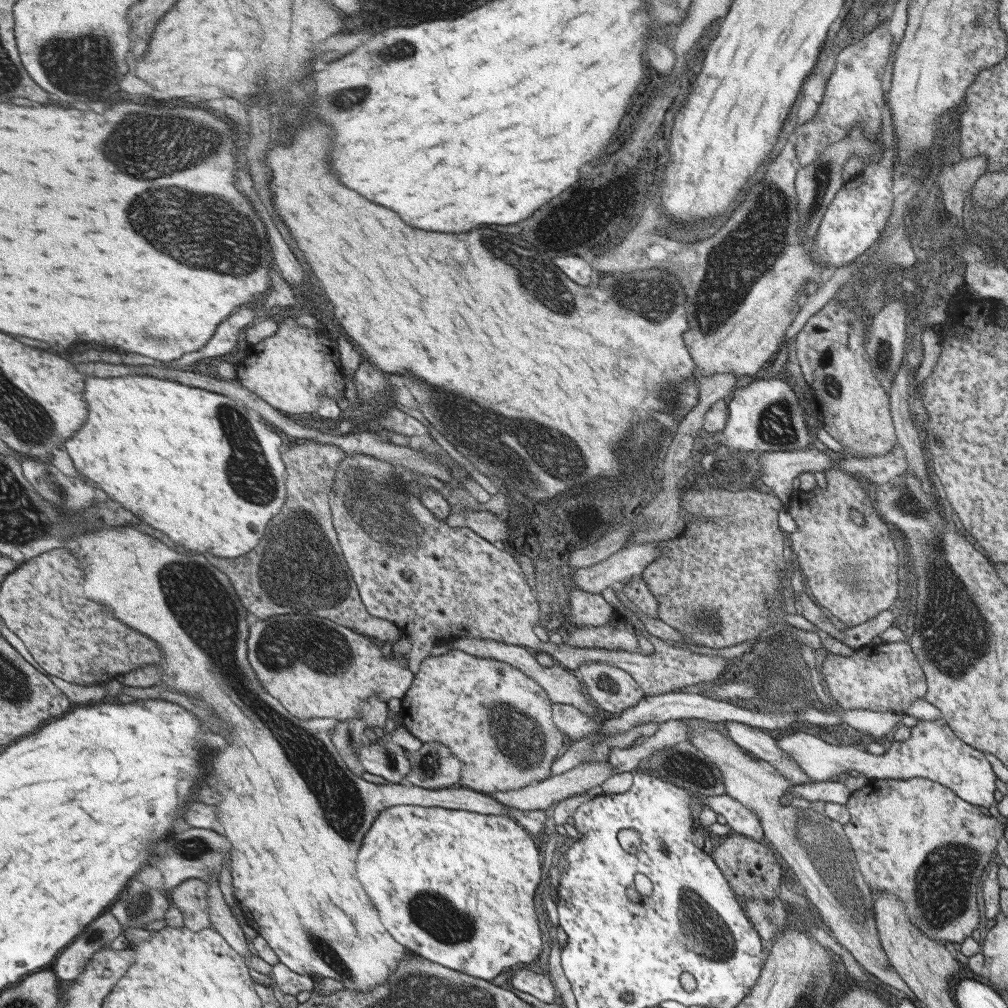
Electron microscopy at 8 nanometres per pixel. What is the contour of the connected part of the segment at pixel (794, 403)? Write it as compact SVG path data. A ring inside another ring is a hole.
M773 376L753 379L745 385L737 385L728 398L728 422L723 427L725 439L721 450L746 455L749 450L785 452L812 447L811 436L803 420L803 408L791 386Z

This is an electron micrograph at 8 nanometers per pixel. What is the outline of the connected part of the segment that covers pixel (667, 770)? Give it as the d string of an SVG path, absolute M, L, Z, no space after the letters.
M687 741L677 742L673 746L655 750L647 758L647 768L651 776L668 781L694 795L719 796L725 794L723 777L715 763L708 760L703 751L699 751L695 745Z

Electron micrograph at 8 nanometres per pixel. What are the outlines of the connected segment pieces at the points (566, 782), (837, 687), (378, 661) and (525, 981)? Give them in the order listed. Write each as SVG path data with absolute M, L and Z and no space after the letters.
M587 762L579 763L567 771L548 777L545 780L538 781L537 784L529 785L525 788L510 791L495 791L488 793L493 800L497 800L499 804L509 806L509 808L517 808L517 810L530 811L533 809L545 810L553 803L569 798L575 795L585 793L592 786L601 786L611 775L613 775L613 767L609 762Z
M906 641L864 646L848 657L829 653L820 672L829 694L843 709L903 711L913 699L925 698L927 692L923 666Z
M283 614L268 620L259 620L251 625L249 636L249 660L261 676L267 692L281 700L285 708L303 719L321 718L357 718L362 702L375 695L386 703L389 698L405 695L411 683L411 676L406 669L395 667L395 657L384 657L379 645L371 643L365 635L357 634L331 620L314 615Z
M516 967L507 983L525 994L531 994L533 998L537 998L545 1004L558 1002L557 991L552 981L545 975L534 973L523 967Z

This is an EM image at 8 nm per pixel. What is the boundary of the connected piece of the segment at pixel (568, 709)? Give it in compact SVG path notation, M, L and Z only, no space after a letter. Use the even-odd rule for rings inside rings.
M551 703L551 720L557 730L565 732L569 742L575 742L583 736L591 736L593 732L599 734L601 724L594 723L591 717L581 714L571 704Z

